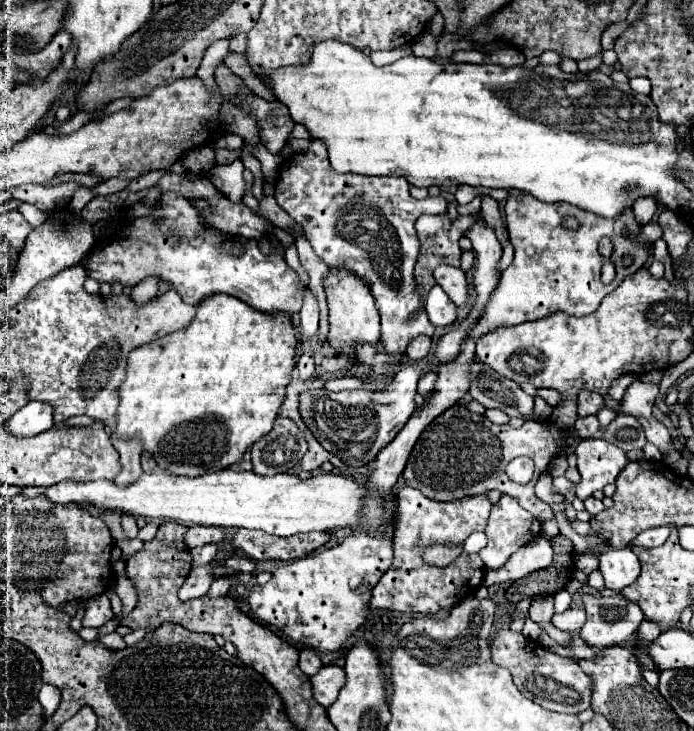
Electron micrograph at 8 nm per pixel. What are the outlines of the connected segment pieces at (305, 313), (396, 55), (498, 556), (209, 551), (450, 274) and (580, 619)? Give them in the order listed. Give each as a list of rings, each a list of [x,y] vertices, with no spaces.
[[[306,290],[306,304],[302,306],[302,312],[300,312],[298,332],[302,338],[312,338],[318,332],[318,304],[310,290]]]
[[[404,45],[391,50],[372,51],[370,57],[377,66],[391,64],[396,60],[412,54],[410,45]]]
[[[503,495],[500,502],[496,502],[492,506],[490,512],[490,520],[488,520],[488,528],[486,528],[486,536],[488,536],[488,544],[486,548],[480,550],[480,558],[486,564],[486,568],[490,570],[498,570],[504,566],[504,562],[524,544],[528,544],[530,540],[534,540],[542,530],[542,524],[528,512],[524,510],[518,500],[509,495]]]
[[[206,544],[206,546],[192,548],[190,554],[192,554],[192,568],[206,566],[206,564],[210,564],[210,562],[214,560],[214,556],[216,556],[216,544]]]
[[[438,266],[434,270],[434,280],[444,288],[444,292],[450,296],[450,300],[456,306],[464,306],[468,298],[468,282],[462,268],[454,266]]]
[[[568,608],[566,612],[554,614],[552,618],[552,624],[566,632],[578,632],[584,622],[586,622],[586,612],[582,608]]]

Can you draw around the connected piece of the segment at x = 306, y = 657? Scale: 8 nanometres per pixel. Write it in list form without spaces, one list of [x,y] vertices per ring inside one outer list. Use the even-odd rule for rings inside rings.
[[[302,650],[300,652],[300,670],[306,676],[314,676],[314,672],[320,672],[322,662],[314,650]]]

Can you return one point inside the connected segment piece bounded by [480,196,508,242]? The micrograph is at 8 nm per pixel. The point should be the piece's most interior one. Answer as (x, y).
(490, 213)

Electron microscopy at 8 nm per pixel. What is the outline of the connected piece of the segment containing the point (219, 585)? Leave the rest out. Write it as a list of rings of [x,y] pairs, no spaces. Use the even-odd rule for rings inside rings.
[[[218,578],[218,580],[214,580],[212,582],[212,586],[210,586],[210,590],[208,590],[208,598],[218,598],[218,596],[226,596],[226,592],[230,590],[230,582],[228,582],[228,578]]]

